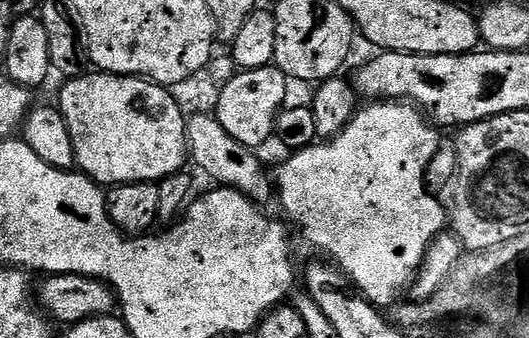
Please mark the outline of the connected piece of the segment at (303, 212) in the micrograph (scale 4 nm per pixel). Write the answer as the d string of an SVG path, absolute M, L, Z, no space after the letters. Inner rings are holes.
M383 100L381 102L367 103L367 108L359 107L354 116L348 122L348 126L337 136L327 139L325 142L315 142L309 148L297 149L282 164L278 176L276 172L276 196L282 199L282 208L298 223L302 236L314 248L319 248L337 267L351 285L354 284L359 293L371 304L379 309L389 309L391 305L399 302L402 288L415 283L421 269L426 251L429 250L433 240L441 236L448 228L448 208L445 203L441 204L434 196L426 196L426 167L430 159L438 152L439 129L433 123L428 122L421 108L409 103L396 100Z

